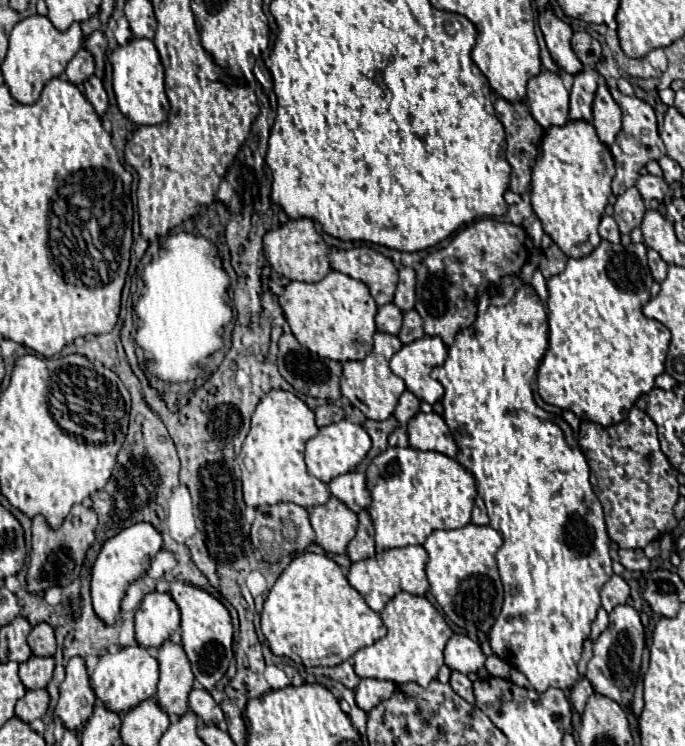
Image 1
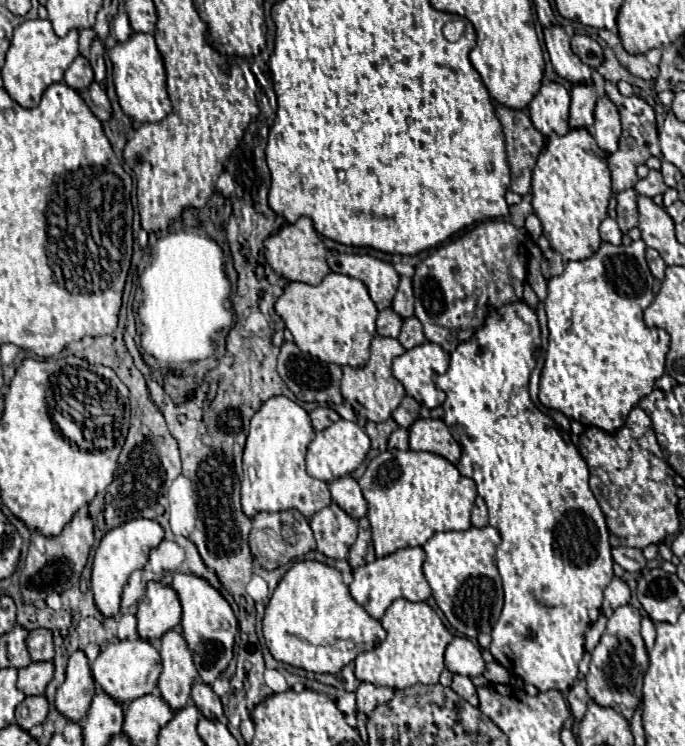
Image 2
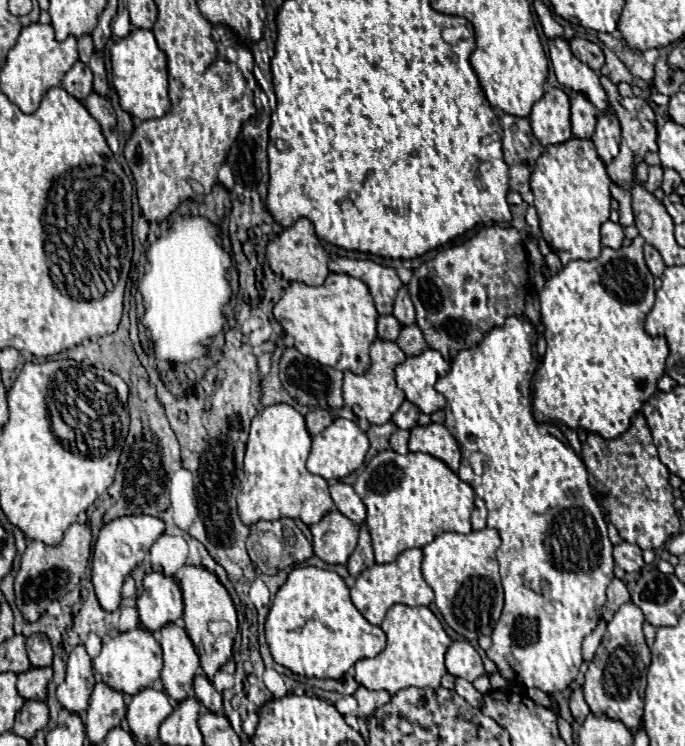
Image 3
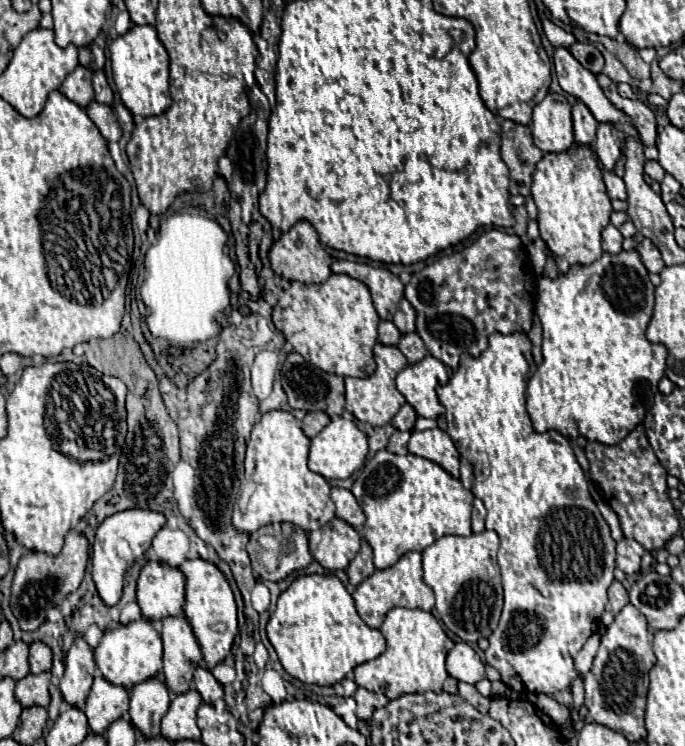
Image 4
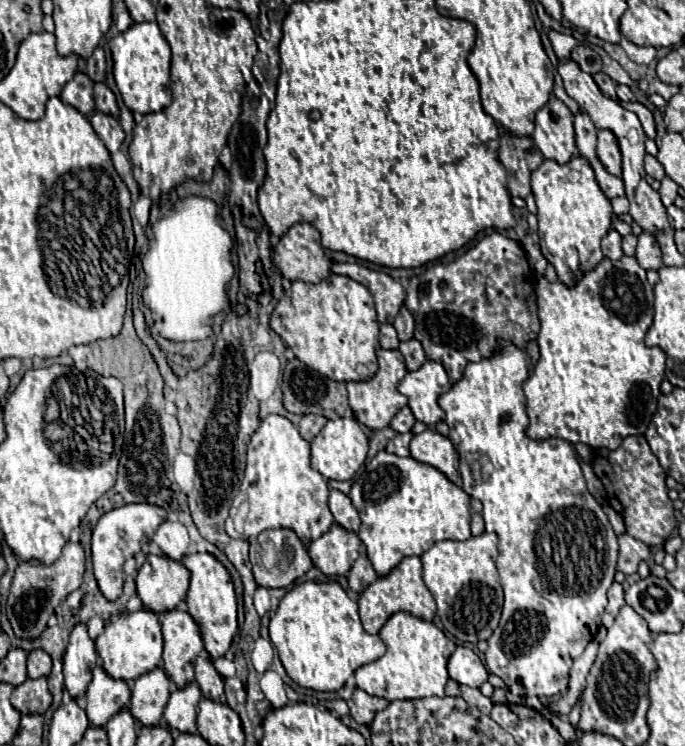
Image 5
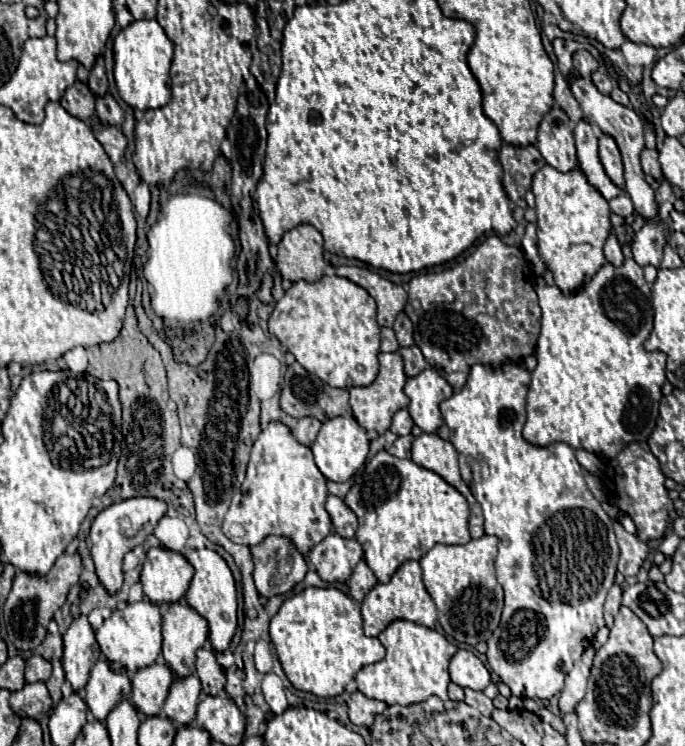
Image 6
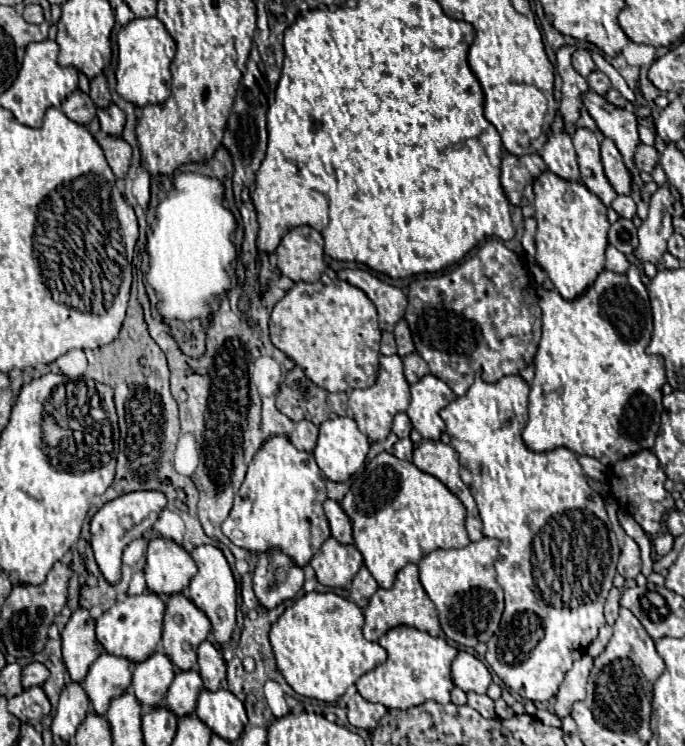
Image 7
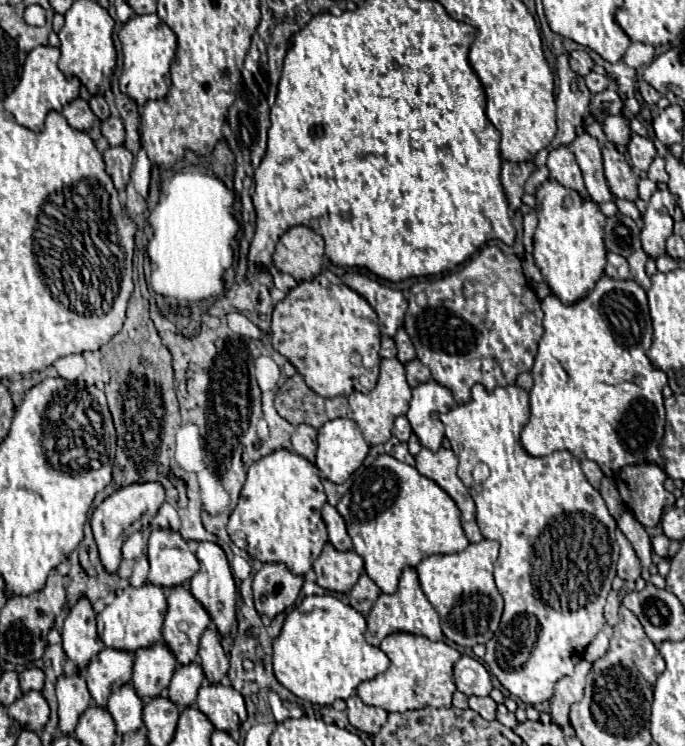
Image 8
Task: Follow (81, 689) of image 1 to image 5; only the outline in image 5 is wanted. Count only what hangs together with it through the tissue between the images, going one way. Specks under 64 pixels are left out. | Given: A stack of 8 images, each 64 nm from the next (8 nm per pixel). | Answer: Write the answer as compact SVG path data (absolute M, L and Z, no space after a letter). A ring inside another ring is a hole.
M78 624L70 634L70 642L64 654L64 690L70 694L70 698L78 700L86 694L96 664L98 654L94 640L88 636L86 626Z

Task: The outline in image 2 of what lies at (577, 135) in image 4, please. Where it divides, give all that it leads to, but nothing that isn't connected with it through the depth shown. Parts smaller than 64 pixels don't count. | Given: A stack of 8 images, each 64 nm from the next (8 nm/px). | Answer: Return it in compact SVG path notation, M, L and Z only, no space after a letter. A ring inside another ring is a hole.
M592 82L574 84L570 92L570 128L592 128L594 106L596 106L596 86Z

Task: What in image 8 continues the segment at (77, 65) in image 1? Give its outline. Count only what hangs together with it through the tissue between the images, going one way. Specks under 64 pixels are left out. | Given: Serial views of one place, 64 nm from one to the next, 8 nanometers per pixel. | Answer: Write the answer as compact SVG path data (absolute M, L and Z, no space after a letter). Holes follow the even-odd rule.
M76 98L76 100L72 100L70 104L66 104L66 108L62 108L62 114L64 114L64 118L68 120L68 124L70 124L72 128L84 130L84 132L90 130L92 122L94 122L94 118L96 118L96 116L92 114L88 102L82 100L82 98Z

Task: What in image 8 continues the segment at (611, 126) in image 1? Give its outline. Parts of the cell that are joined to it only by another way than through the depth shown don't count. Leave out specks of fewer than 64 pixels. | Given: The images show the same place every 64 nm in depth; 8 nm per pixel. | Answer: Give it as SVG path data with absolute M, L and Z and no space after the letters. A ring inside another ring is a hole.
M604 146L602 158L604 158L604 174L612 194L616 198L626 198L634 202L638 198L638 176L634 174L624 154L618 152L614 146L610 148Z

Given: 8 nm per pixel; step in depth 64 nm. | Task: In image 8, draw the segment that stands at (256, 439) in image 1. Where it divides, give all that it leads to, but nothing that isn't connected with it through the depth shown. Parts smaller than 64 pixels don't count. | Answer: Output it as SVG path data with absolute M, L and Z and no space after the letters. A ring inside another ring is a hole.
M278 448L268 456L256 460L248 468L248 478L240 490L238 504L230 514L226 532L230 540L238 548L246 550L252 558L260 562L284 562L294 574L306 574L312 568L312 560L320 556L324 544L328 542L326 524L322 520L324 502L326 502L326 494L324 494L322 480L318 476L318 468L310 460L298 456L296 452Z

